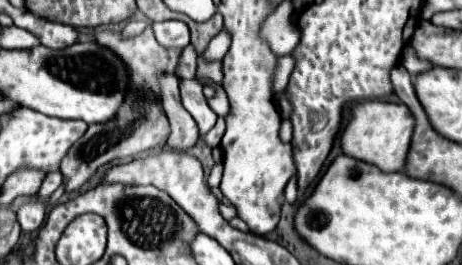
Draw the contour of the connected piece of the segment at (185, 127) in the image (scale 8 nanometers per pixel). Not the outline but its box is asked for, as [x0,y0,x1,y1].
[161,75,199,151]

